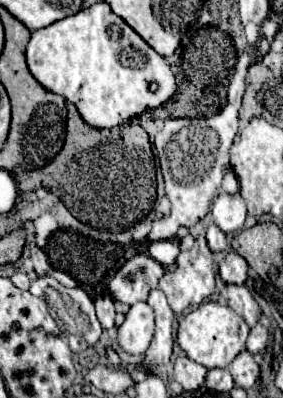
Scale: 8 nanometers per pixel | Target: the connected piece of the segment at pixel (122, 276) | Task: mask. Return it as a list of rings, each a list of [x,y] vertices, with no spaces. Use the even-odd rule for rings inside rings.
[[[135,255],[109,281],[109,291],[113,299],[125,305],[135,305],[139,301],[145,301],[147,295],[157,289],[157,281],[163,273],[163,265],[157,263],[153,257]]]

